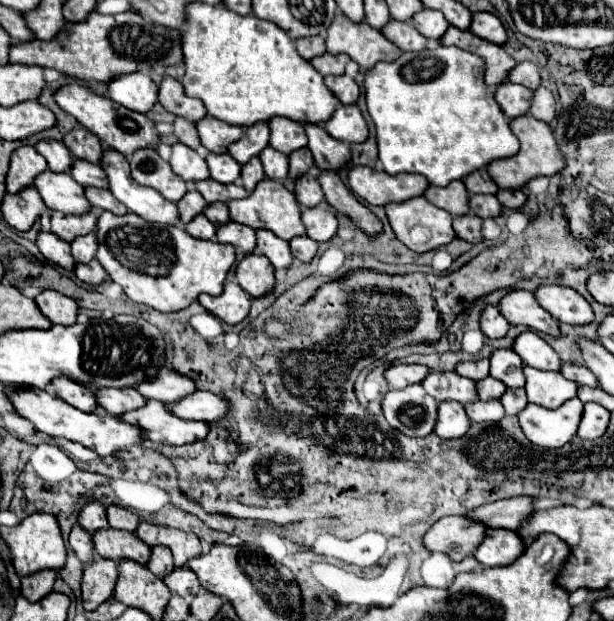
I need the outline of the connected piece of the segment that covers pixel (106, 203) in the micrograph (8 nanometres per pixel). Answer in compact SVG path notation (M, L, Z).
M90 188L90 190L86 190L86 198L90 198L90 204L96 206L96 208L108 210L108 212L118 214L118 216L128 214L126 206L122 206L122 202L118 202L114 198L114 194L108 192L108 190L94 190L94 188Z

